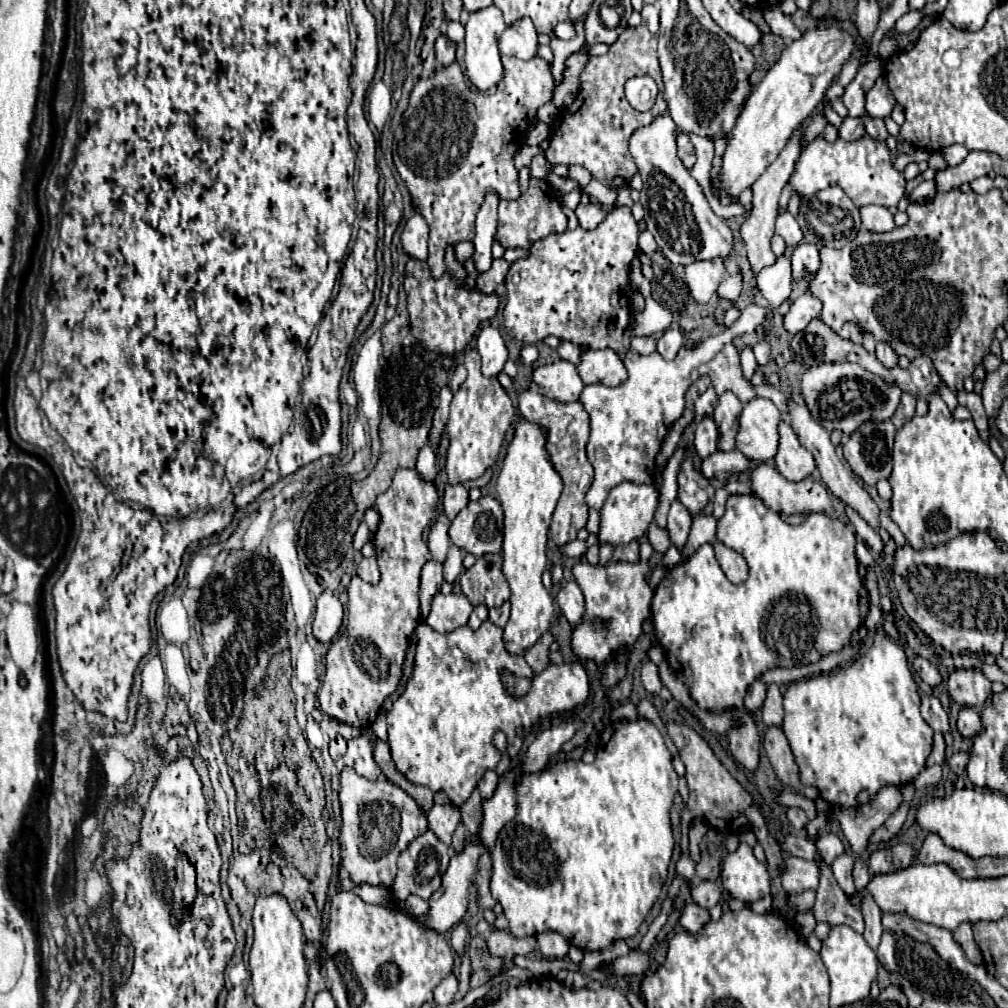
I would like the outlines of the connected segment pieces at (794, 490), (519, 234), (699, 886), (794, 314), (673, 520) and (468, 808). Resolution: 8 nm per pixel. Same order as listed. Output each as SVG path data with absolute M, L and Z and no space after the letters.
M772 461L768 463L760 463L754 467L752 475L750 475L750 489L752 493L772 511L784 513L784 515L792 515L792 513L814 513L814 511L830 511L832 509L832 501L830 501L830 493L828 489L814 481L812 477L806 477L804 481L788 481L786 477L780 475L780 471L776 469L776 465Z
M530 179L530 187L524 195L520 195L514 201L500 201L496 241L500 241L500 245L504 249L508 249L508 247L524 247L526 249L534 241L548 237L550 233L564 233L566 225L568 225L566 215L560 211L560 203L554 195L550 183Z
M698 881L698 883L688 883L690 887L690 895L692 899L704 907L704 909L712 909L720 897L722 897L722 891L718 887L716 881Z
M810 293L800 295L798 299L794 299L790 303L790 311L784 315L784 329L790 335L796 335L800 331L806 329L806 325L818 317L822 305L816 297L812 297Z
M674 501L668 513L668 525L666 531L670 535L670 543L678 549L682 549L686 545L688 533L690 533L690 523L692 523L692 515L688 513L688 509L684 509L684 505L680 501Z
M478 789L472 791L472 797L468 797L468 801L460 807L462 813L462 823L470 833L478 833L480 827L480 819L482 819L482 795Z

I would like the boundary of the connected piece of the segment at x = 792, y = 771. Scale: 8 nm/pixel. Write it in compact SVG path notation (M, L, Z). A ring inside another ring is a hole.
M776 725L768 727L766 729L766 735L764 735L764 749L766 749L766 755L778 775L778 779L796 789L798 793L806 795L808 799L816 799L818 797L818 791L812 789L812 787L804 787L800 783L800 777L798 777L798 765L796 765L796 759L792 755L792 749L788 745L788 739L784 735L784 731Z

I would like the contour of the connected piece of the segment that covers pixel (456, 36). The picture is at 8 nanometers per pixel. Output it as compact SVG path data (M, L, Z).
M450 21L448 23L448 33L446 33L446 37L452 41L452 43L462 43L464 41L464 25L460 23L460 21Z

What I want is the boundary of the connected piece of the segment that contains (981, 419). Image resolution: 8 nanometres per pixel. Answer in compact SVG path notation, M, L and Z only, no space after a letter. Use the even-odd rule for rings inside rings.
M960 391L960 393L958 393L958 401L960 401L960 405L968 407L968 411L972 413L972 419L974 419L974 423L976 423L976 427L978 427L982 439L988 441L988 417L986 417L986 413L984 413L980 395Z

